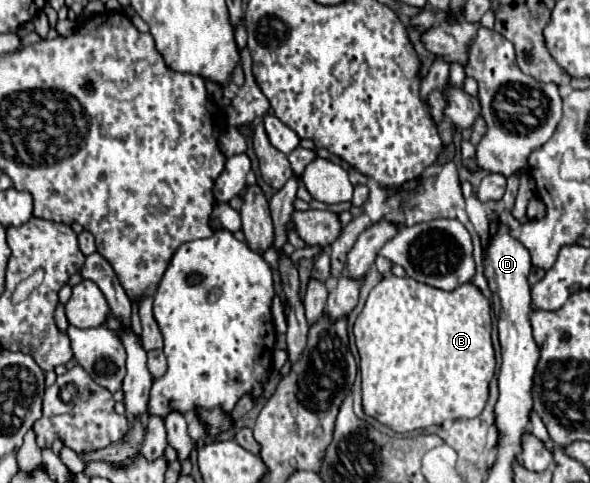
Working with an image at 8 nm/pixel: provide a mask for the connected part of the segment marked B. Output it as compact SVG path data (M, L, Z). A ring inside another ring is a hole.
M383 276L383 280L369 292L365 308L353 326L361 358L363 412L401 434L441 424L447 418L479 416L489 398L489 382L495 374L491 326L491 304L473 284L463 284L451 292L443 292L409 276Z

